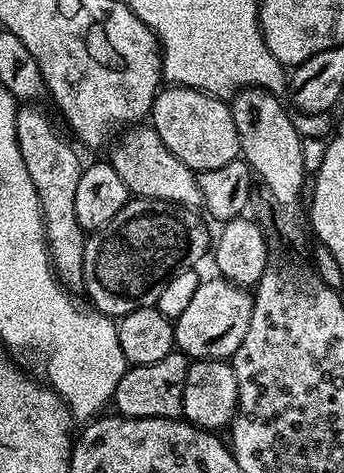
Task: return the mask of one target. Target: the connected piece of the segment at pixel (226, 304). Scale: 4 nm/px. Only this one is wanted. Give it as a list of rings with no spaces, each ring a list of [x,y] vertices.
[[[203,278],[199,282],[188,309],[184,309],[184,313],[173,320],[174,346],[191,361],[233,360],[236,349],[240,349],[240,341],[244,341],[244,333],[248,333],[248,321],[252,321],[253,294],[237,283],[229,283],[227,279],[213,278]]]

